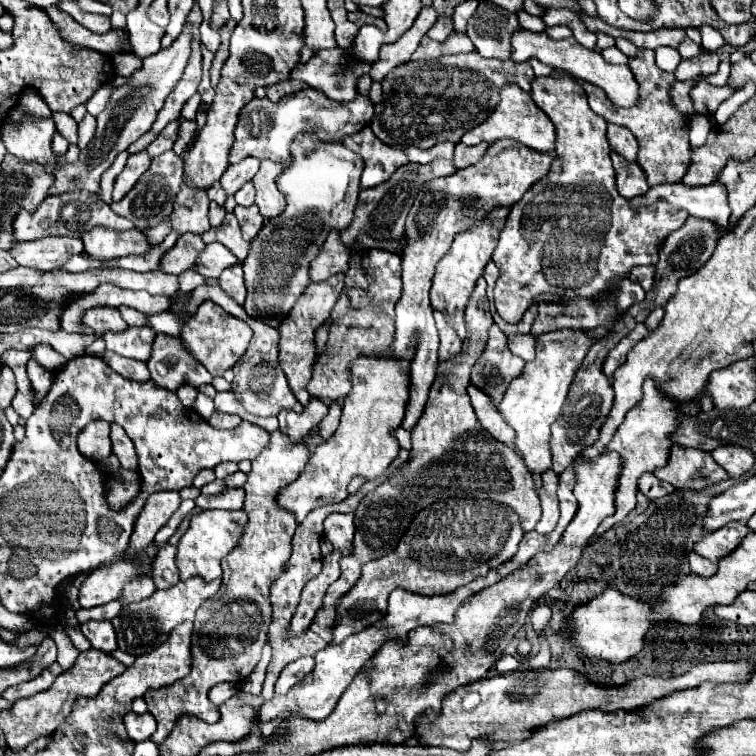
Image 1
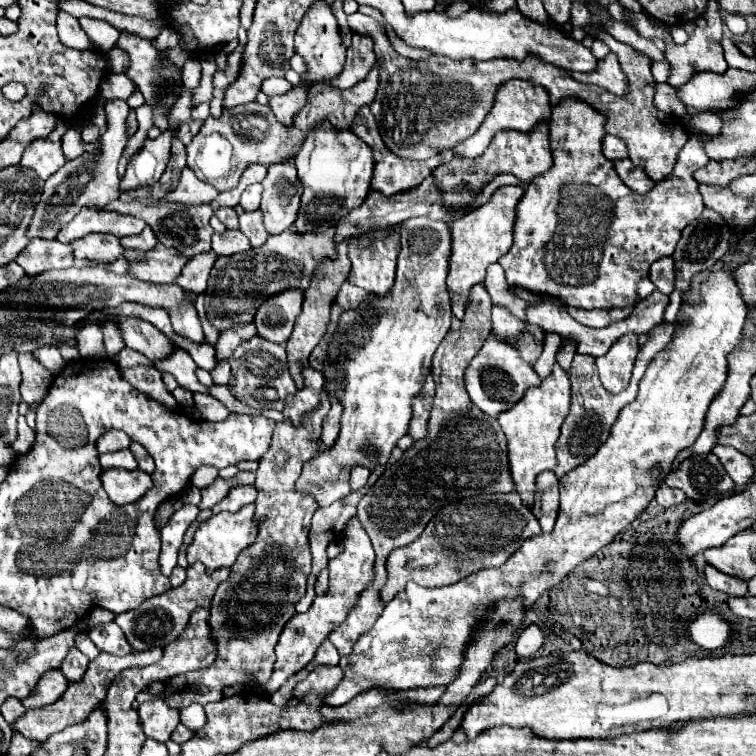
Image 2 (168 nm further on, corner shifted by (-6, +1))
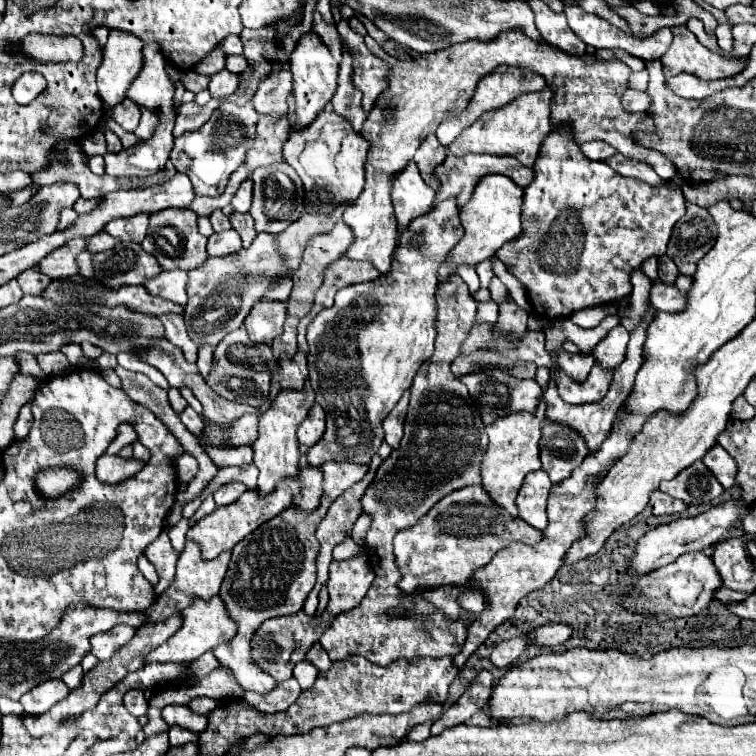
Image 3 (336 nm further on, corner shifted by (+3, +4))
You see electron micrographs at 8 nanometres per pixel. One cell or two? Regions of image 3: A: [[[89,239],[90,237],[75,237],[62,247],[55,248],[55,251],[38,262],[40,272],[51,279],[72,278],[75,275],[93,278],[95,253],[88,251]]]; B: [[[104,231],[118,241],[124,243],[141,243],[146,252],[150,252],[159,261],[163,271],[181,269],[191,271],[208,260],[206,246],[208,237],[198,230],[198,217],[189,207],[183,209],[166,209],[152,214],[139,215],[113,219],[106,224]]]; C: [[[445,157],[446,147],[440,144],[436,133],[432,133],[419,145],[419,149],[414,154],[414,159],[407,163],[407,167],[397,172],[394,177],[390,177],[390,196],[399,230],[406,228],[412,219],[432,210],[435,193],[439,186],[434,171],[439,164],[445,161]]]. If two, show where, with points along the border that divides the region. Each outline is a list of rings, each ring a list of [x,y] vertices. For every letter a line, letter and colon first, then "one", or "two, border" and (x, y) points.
A: two, border (87, 251), (82, 251), (76, 257), (78, 274)
B: two, border (148, 214), (147, 228), (140, 242)
C: two, border (414, 159), (413, 161), (418, 167), (420, 175), (429, 186), (436, 190)

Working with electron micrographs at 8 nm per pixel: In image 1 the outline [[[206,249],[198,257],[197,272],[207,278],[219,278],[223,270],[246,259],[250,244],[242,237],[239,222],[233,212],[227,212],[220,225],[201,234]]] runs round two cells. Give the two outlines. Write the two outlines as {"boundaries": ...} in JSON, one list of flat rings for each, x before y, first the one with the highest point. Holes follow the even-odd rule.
{"boundaries":[[[227,212,220,225,210,227,207,232,201,234,204,243,218,242,231,250,241,263,246,259,250,244,242,237,239,222,233,212]],[[218,242,206,245,206,249,197,260,197,272,207,278,219,278,223,270,239,264,238,258,226,246]]]}

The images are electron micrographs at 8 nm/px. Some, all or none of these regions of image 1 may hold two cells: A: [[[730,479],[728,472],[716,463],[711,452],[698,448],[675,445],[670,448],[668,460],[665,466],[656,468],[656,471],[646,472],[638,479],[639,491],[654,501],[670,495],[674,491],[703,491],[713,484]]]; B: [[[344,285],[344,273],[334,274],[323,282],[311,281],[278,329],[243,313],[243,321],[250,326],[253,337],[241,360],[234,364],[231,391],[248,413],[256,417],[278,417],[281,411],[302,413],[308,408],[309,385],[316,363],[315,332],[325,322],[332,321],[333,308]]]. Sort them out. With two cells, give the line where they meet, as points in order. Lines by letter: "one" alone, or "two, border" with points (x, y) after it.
A: two, border (653, 472), (658, 478), (670, 483), (676, 489)
B: two, border (278, 329), (277, 359), (279, 366), (294, 397), (305, 408)

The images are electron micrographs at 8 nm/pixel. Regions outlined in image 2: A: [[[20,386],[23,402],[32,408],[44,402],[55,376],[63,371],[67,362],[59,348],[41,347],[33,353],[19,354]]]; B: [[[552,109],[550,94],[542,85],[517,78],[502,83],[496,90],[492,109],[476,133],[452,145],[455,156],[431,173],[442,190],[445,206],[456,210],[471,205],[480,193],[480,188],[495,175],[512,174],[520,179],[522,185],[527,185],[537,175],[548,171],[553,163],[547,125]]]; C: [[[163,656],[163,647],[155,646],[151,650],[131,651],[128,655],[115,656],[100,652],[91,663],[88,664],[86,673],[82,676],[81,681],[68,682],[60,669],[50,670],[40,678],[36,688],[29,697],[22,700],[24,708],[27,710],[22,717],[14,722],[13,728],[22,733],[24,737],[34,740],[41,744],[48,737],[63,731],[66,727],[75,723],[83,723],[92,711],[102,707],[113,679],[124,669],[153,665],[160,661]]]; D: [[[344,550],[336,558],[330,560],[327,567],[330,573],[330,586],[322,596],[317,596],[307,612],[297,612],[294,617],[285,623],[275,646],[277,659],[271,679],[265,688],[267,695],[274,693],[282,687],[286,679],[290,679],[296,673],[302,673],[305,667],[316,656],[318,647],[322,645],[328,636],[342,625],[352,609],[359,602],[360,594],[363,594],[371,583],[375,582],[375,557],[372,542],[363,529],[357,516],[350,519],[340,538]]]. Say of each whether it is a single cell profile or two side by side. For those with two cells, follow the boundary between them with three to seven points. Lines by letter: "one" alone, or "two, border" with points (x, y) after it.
A: two, border (33, 353), (34, 357), (54, 376)
B: two, border (546, 122), (542, 120), (526, 131), (499, 130), (478, 155), (455, 156)
C: two, border (69, 682), (67, 688), (55, 701), (49, 705), (29, 708), (27, 710)
D: one

